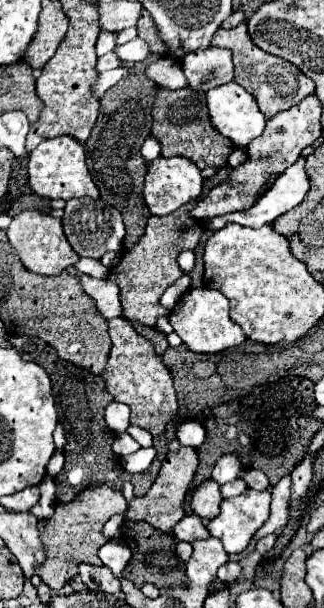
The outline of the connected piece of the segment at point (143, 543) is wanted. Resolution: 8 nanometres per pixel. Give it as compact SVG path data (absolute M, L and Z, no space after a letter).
M123 522L123 540L129 544L133 558L125 568L123 576L129 578L137 588L143 584L155 584L157 588L183 588L187 582L185 564L175 554L175 538L145 522Z

